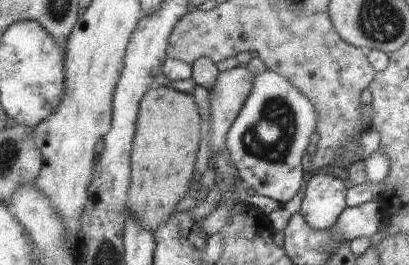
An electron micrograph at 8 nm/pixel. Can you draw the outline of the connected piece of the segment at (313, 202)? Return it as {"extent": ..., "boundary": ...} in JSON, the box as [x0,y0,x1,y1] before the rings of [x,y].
{"extent":[301,169,347,230],"boundary":[[[323,169],[308,181],[301,211],[313,229],[327,230],[340,220],[347,205],[345,180]]]}

